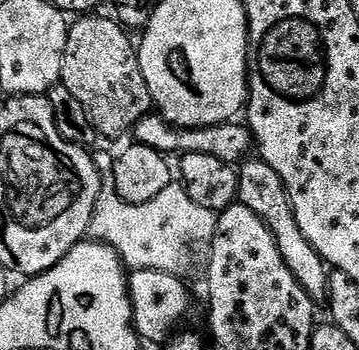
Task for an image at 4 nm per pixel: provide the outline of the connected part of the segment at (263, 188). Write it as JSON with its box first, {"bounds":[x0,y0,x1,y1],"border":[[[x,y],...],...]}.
{"bounds":[238,156,331,299],"border":[[[258,156],[241,163],[238,170],[238,202],[252,208],[252,212],[256,212],[266,221],[272,236],[276,236],[276,244],[280,248],[280,256],[284,256],[284,264],[292,268],[292,276],[300,280],[304,292],[308,292],[312,299],[325,299],[330,288],[331,271],[316,252],[316,248],[308,244],[304,232],[300,232],[300,224],[296,224],[290,197],[284,188],[284,180],[276,176],[276,168],[272,168]]]}

